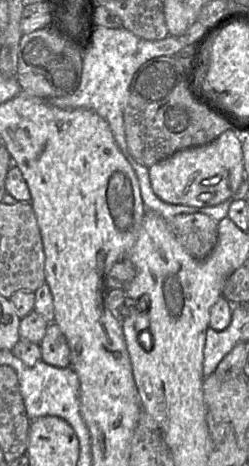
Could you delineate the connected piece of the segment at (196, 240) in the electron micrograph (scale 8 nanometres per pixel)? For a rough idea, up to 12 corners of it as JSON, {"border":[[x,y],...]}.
{"border":[[207,215],[166,219],[175,239],[204,261],[218,239],[218,223]]}

